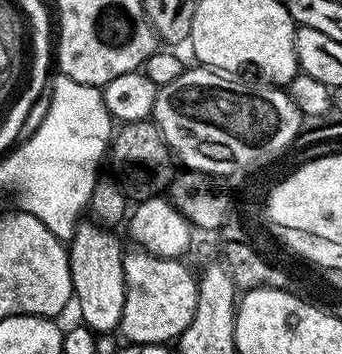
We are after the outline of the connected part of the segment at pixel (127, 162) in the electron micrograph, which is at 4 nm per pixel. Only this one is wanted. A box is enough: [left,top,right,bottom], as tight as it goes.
[108,119,176,200]

